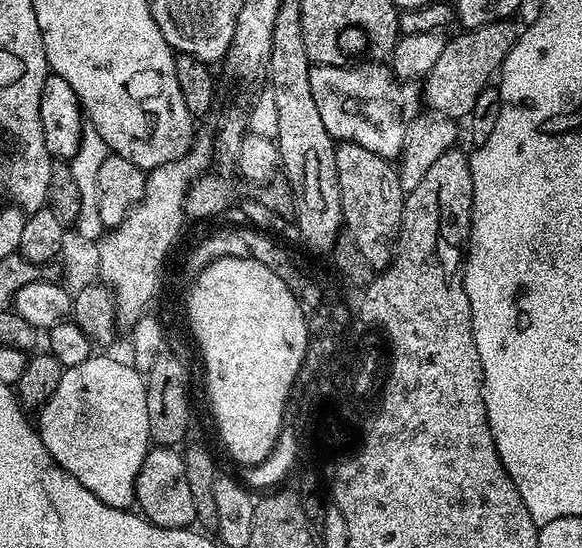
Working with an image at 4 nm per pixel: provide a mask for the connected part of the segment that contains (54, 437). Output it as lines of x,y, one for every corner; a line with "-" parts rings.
90,355
83,363
65,369
61,382
45,398
45,404
39,409
41,442
55,463
79,479
79,483
83,483
83,487
87,487
95,499
103,499
103,503
116,509
129,509
137,495
139,467
143,467
143,459
151,448
145,377
132,364
124,365
113,357
97,356

